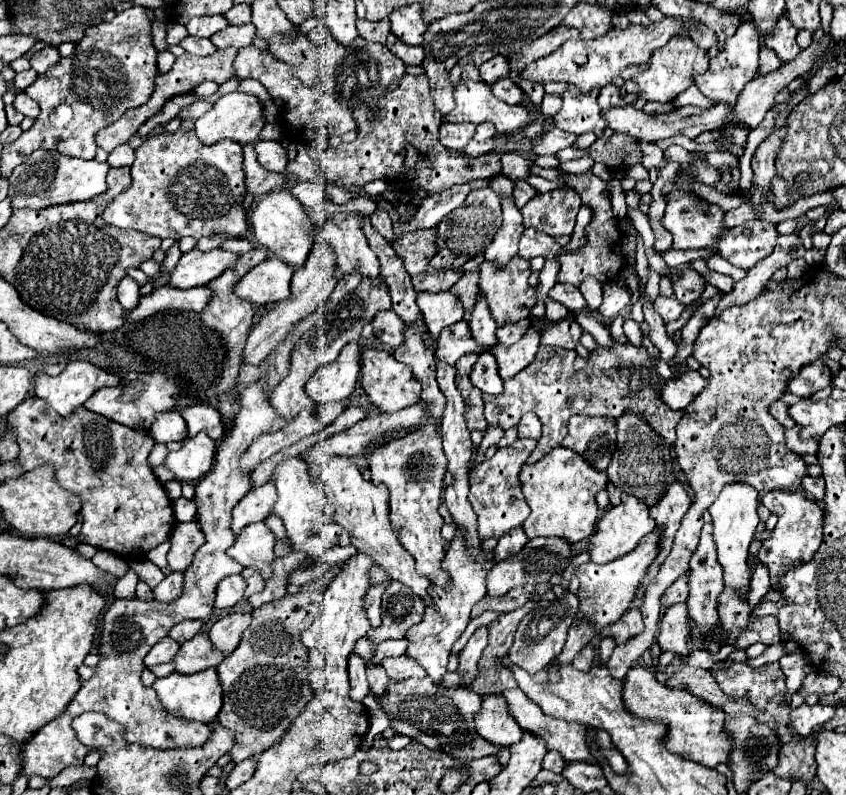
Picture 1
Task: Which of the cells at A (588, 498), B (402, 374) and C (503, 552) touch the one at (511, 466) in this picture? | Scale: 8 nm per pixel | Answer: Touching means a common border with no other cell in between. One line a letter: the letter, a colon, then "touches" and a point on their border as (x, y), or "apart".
A: touches (523, 494)
B: apart
C: touches (509, 530)

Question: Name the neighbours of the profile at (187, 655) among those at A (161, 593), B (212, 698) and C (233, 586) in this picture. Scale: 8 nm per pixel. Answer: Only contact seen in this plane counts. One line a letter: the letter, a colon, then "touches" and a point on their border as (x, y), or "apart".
A: apart
B: touches (194, 672)
C: apart

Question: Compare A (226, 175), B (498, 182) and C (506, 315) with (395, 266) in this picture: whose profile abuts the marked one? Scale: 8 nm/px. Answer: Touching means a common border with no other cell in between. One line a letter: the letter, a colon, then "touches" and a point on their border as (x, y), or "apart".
A: apart
B: apart
C: apart

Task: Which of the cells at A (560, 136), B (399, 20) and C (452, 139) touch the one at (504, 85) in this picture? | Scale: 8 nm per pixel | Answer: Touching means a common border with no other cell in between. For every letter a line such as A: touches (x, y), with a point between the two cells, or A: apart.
A: apart
B: apart
C: apart

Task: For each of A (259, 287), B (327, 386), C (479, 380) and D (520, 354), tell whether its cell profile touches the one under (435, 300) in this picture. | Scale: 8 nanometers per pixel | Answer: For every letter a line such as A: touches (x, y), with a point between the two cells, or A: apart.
A: apart
B: apart
C: apart
D: apart

